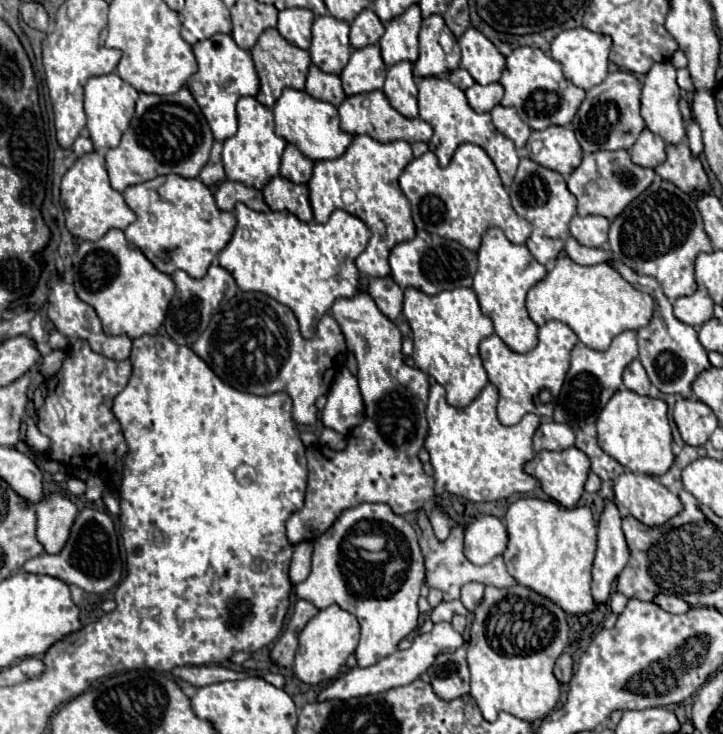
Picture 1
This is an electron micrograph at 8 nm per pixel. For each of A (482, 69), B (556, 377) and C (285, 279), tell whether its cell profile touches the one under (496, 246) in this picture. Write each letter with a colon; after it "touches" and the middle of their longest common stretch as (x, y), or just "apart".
A: apart
B: touches (518, 351)
C: apart

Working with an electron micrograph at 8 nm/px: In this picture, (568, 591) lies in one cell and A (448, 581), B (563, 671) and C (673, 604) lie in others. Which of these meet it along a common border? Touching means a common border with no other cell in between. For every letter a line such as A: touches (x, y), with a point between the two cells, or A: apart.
A: touches (508, 571)
B: apart
C: apart

